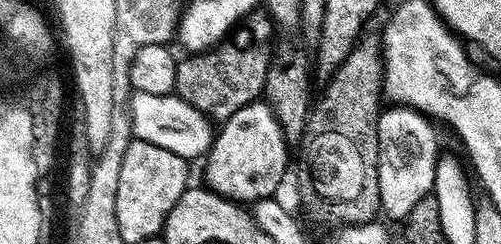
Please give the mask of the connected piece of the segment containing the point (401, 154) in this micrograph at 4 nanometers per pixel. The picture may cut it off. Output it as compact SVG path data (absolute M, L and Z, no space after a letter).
M386 107L378 114L378 178L381 212L404 219L434 188L434 176L440 160L435 122L426 114L409 107Z

